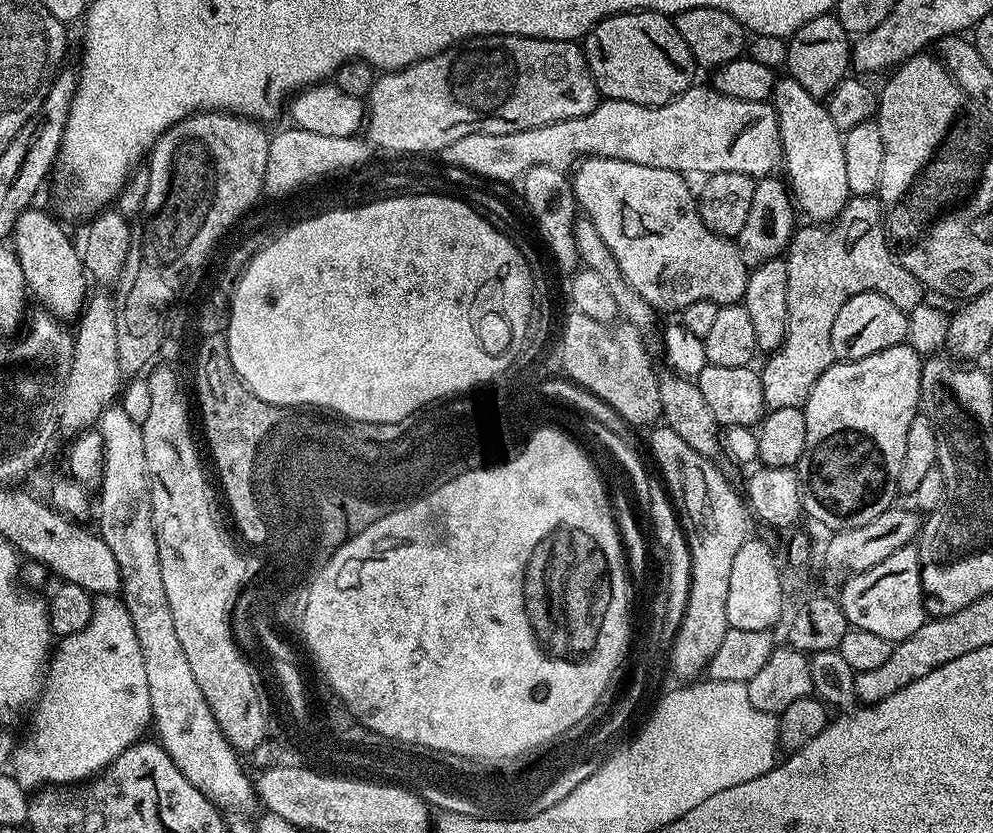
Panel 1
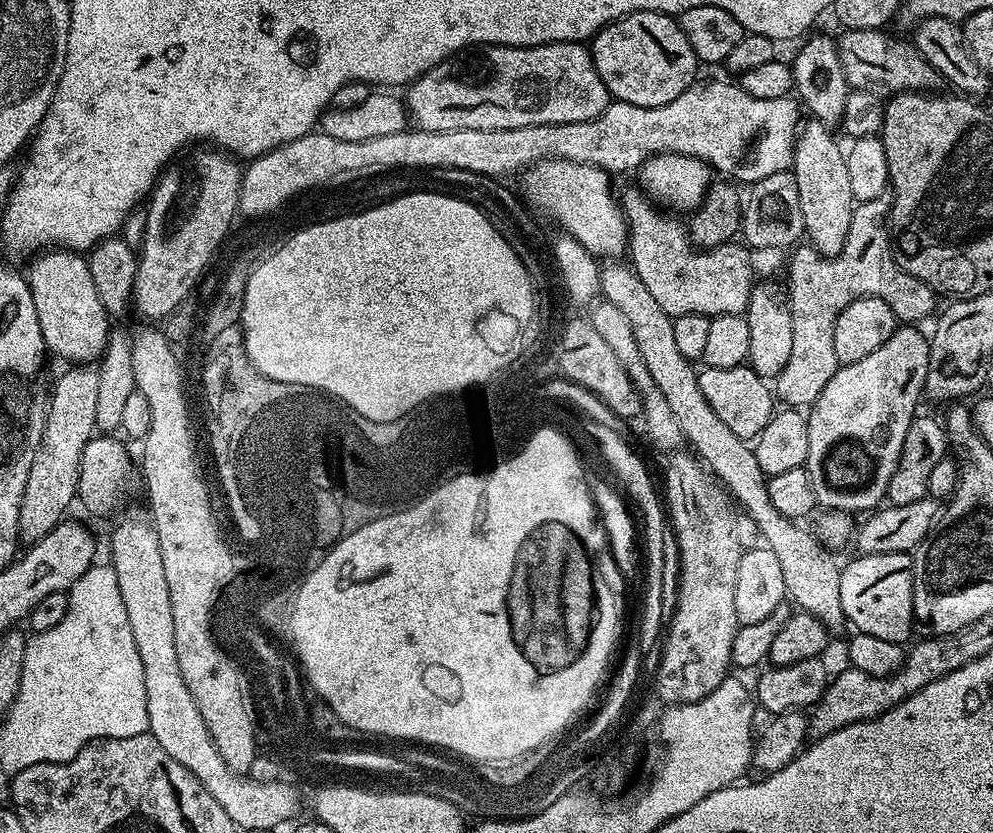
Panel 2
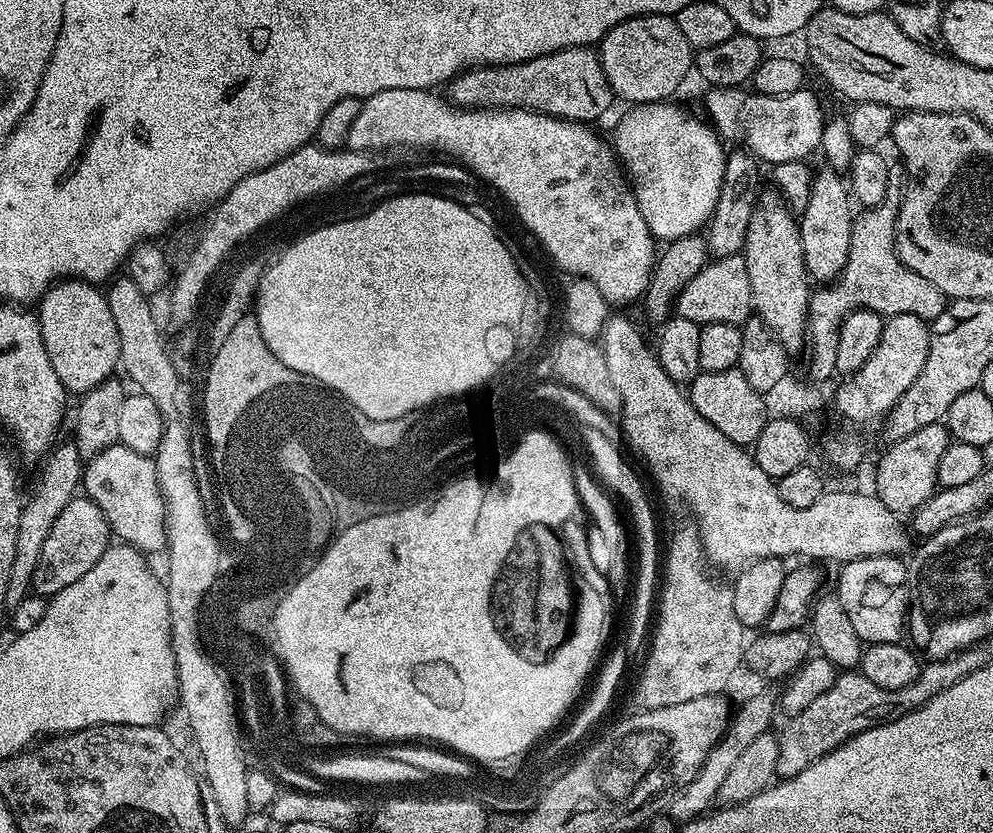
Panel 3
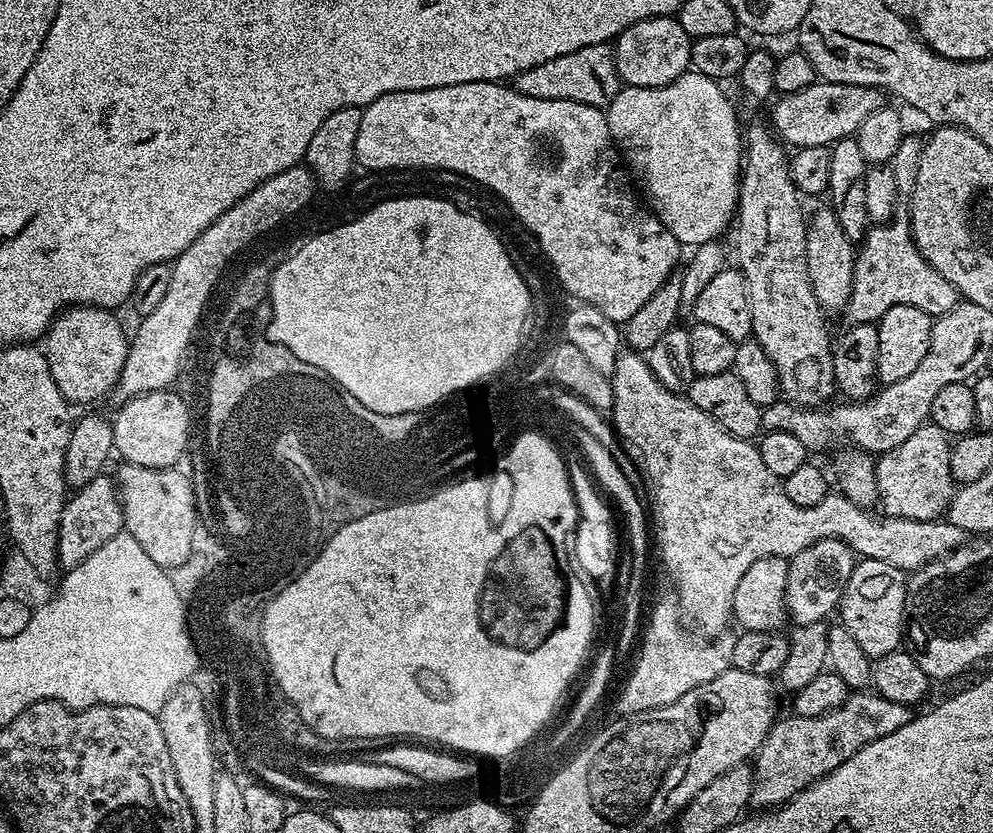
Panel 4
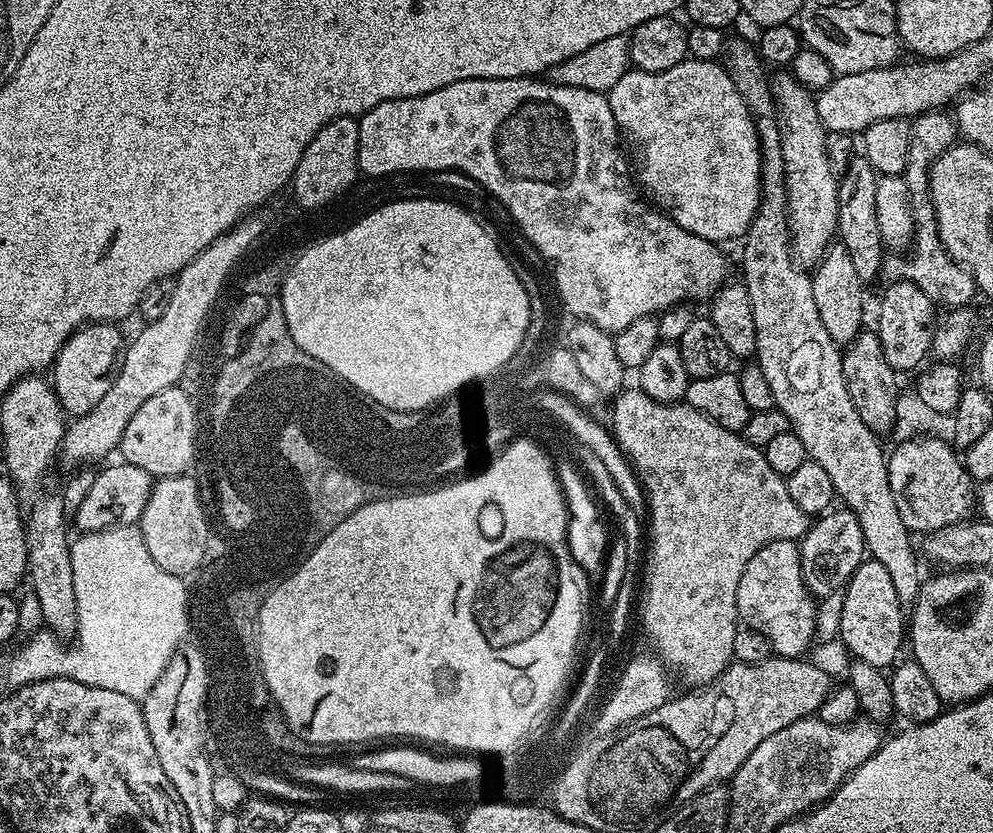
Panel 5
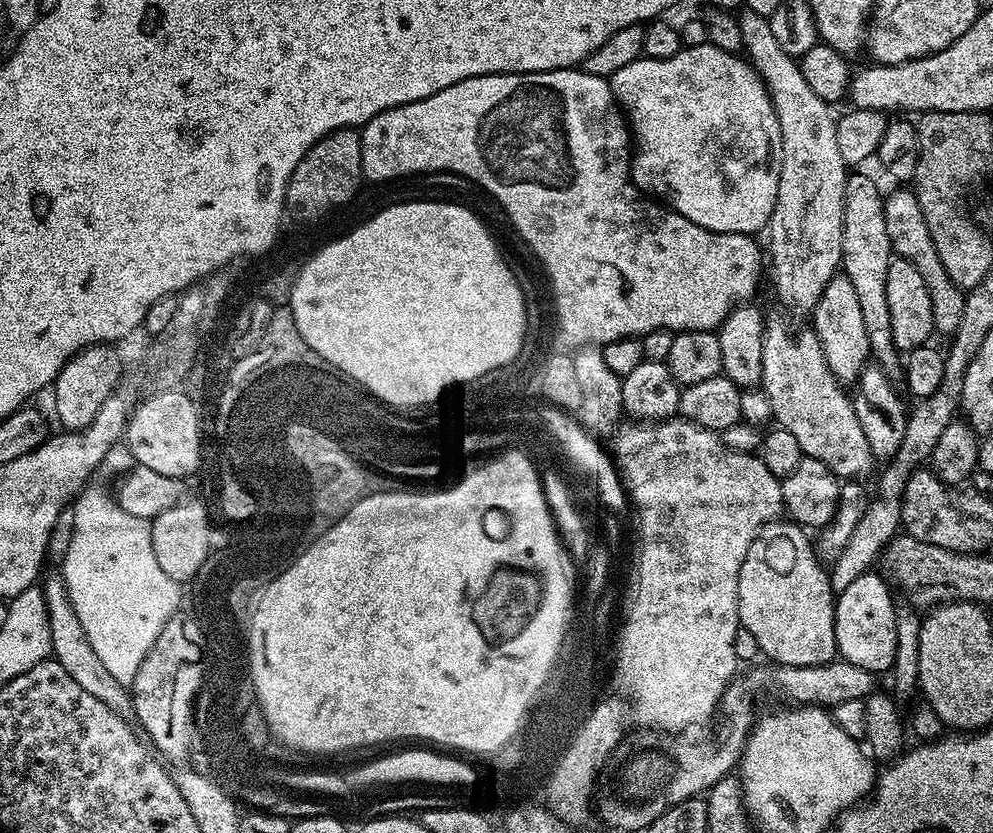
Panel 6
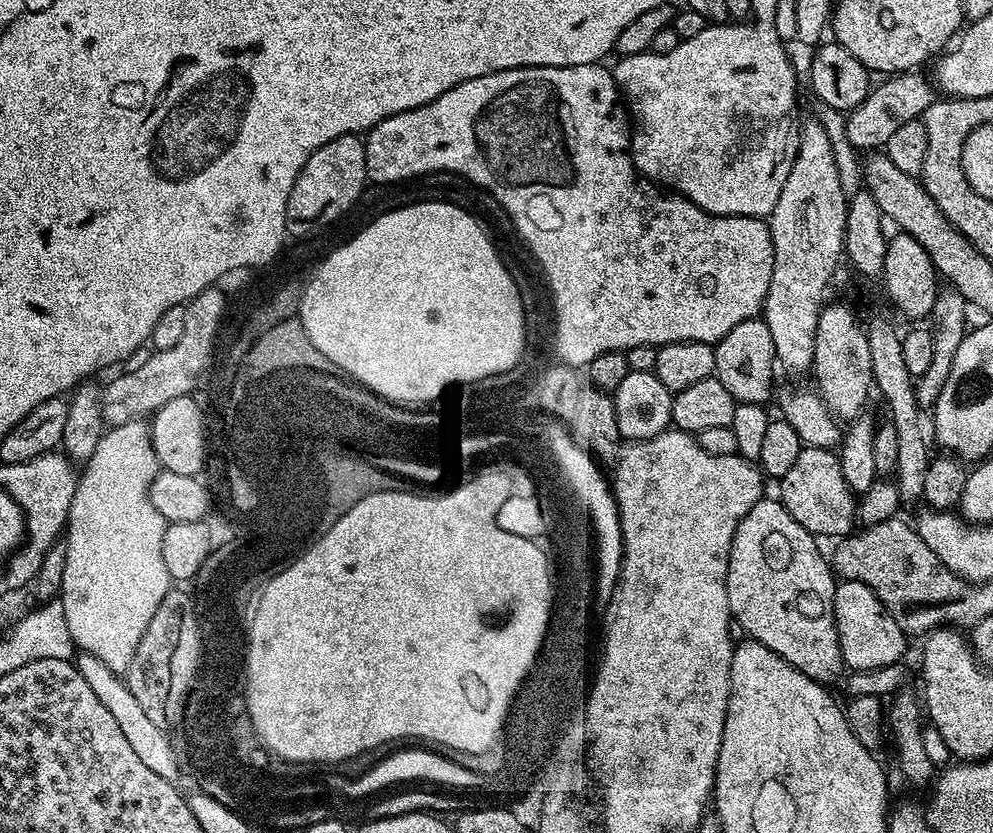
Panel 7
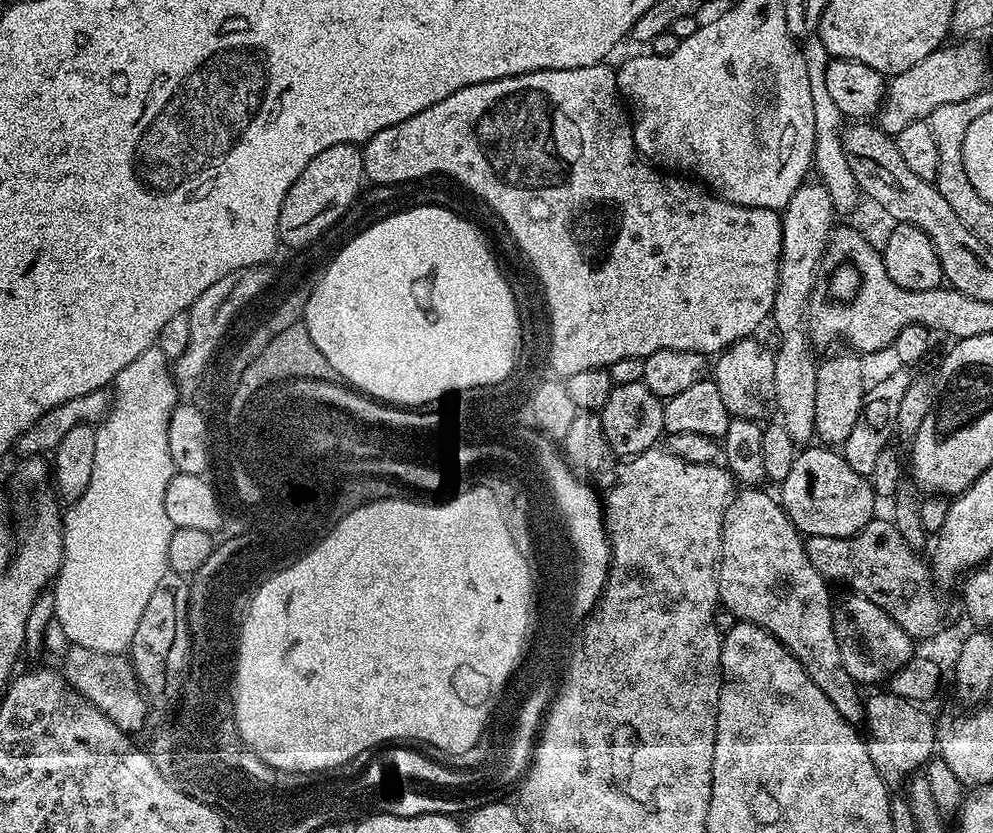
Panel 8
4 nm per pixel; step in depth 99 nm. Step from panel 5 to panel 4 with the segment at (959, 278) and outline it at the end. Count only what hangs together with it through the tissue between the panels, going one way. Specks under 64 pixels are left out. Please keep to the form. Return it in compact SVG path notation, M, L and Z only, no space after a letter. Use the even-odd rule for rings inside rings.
M912 134L905 135L904 141L900 143L894 158L890 161L894 182L898 182L896 208L885 224L869 227L864 239L859 241L856 265L854 266L854 286L848 304L842 313L843 319L846 318L845 321L848 324L878 322L882 318L882 314L886 314L886 310L890 310L890 306L918 306L918 310L935 318L945 316L950 310L954 310L957 304L961 303L962 297L956 287L950 282L946 282L946 278L942 274L938 274L938 270L934 270L934 266L930 266L926 262L926 258L922 258L918 246L912 240L912 219L908 210L912 203L912 190L916 181L916 167L920 161L921 147L921 137L918 138Z

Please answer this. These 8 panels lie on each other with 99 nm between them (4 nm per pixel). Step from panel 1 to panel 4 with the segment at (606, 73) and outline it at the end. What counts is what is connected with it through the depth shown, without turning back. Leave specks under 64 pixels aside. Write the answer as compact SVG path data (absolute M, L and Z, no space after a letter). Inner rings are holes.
M675 15L655 16L642 22L634 22L614 41L616 69L621 81L627 87L646 86L657 88L674 82L683 72L689 71L691 65L692 37L682 30Z

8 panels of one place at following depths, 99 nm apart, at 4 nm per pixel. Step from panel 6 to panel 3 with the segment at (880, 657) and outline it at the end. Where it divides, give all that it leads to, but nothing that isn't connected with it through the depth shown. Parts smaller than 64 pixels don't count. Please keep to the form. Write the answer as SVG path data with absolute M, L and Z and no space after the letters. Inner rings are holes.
M871 556L852 560L840 571L838 595L842 606L846 606L854 630L865 645L878 642L901 643L906 636L908 618L908 566L898 556Z

